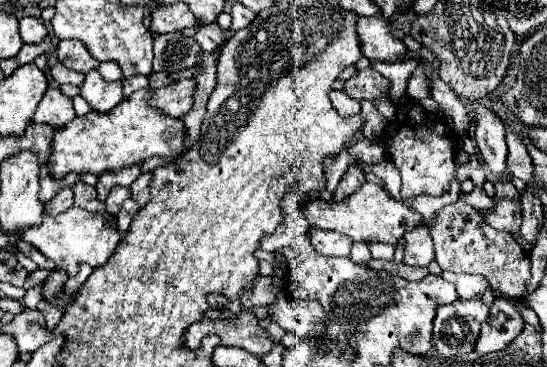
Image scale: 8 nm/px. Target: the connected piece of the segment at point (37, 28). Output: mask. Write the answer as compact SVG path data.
M35 16L21 18L21 20L19 20L19 32L21 32L21 38L23 38L27 44L41 42L41 40L47 36L45 24L43 24L39 18L35 18Z

